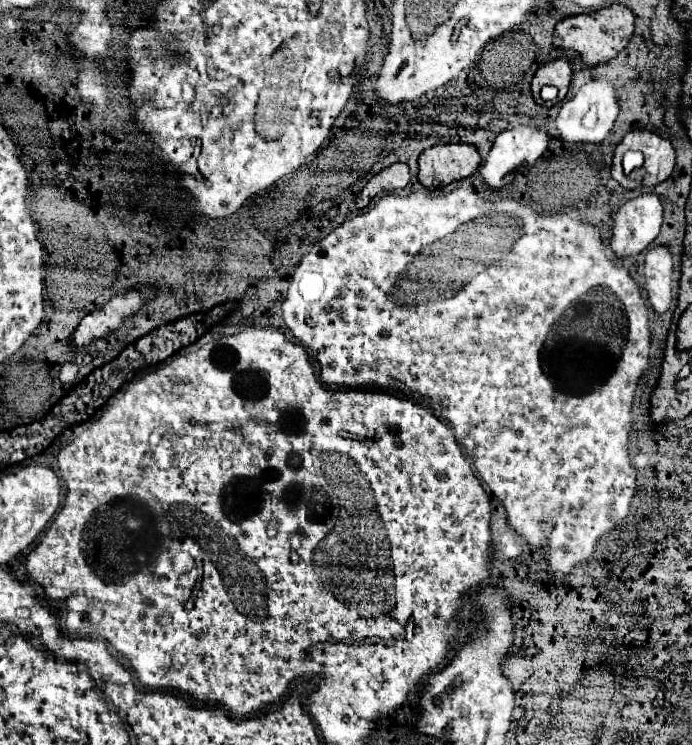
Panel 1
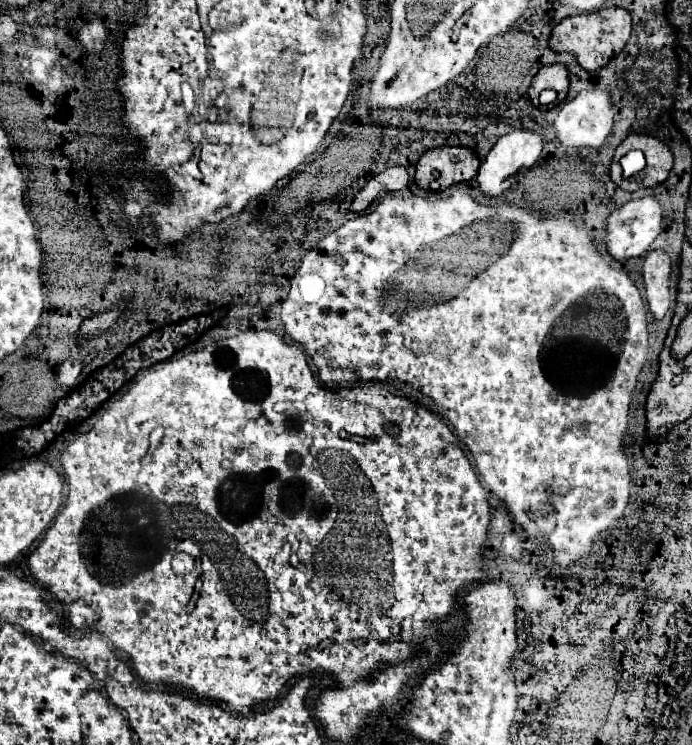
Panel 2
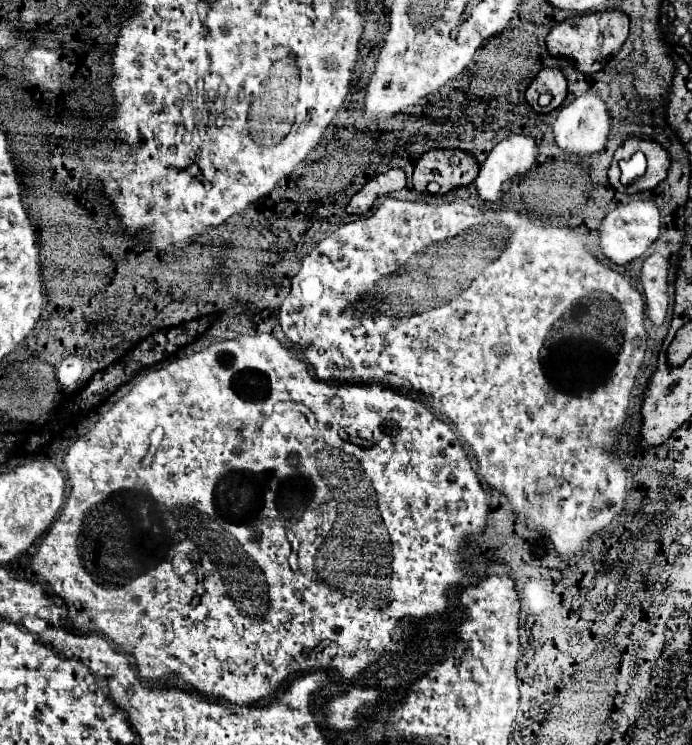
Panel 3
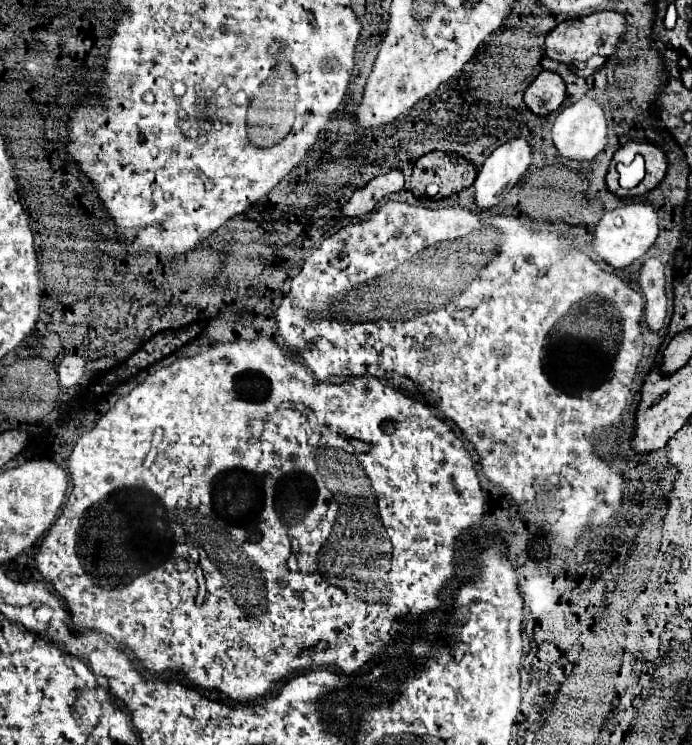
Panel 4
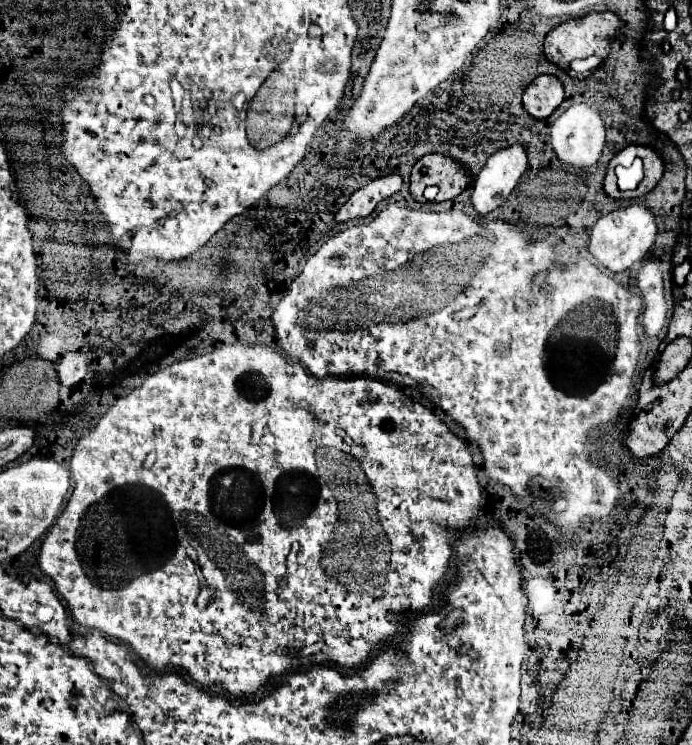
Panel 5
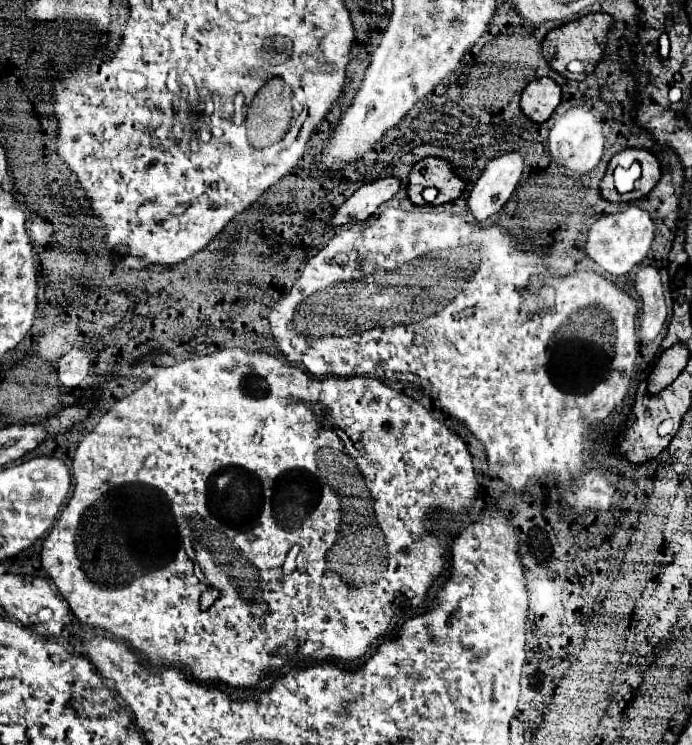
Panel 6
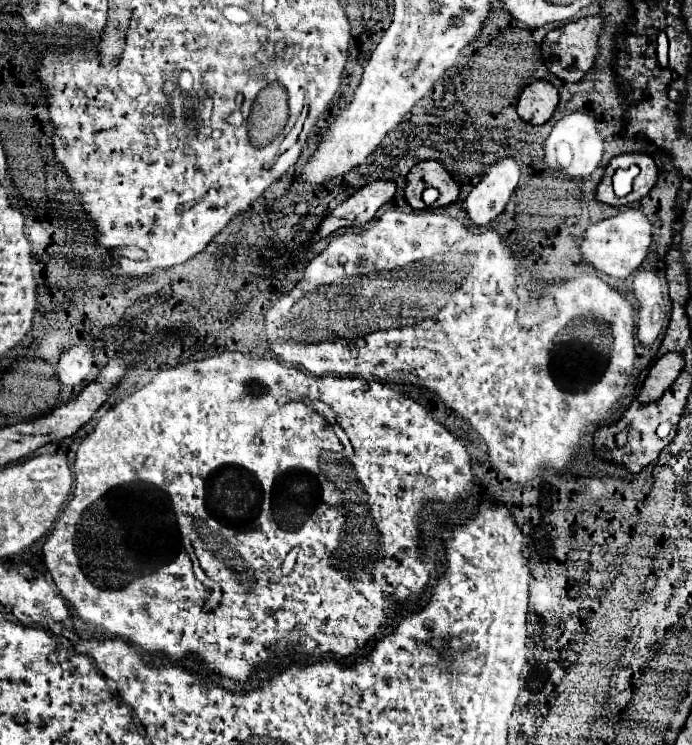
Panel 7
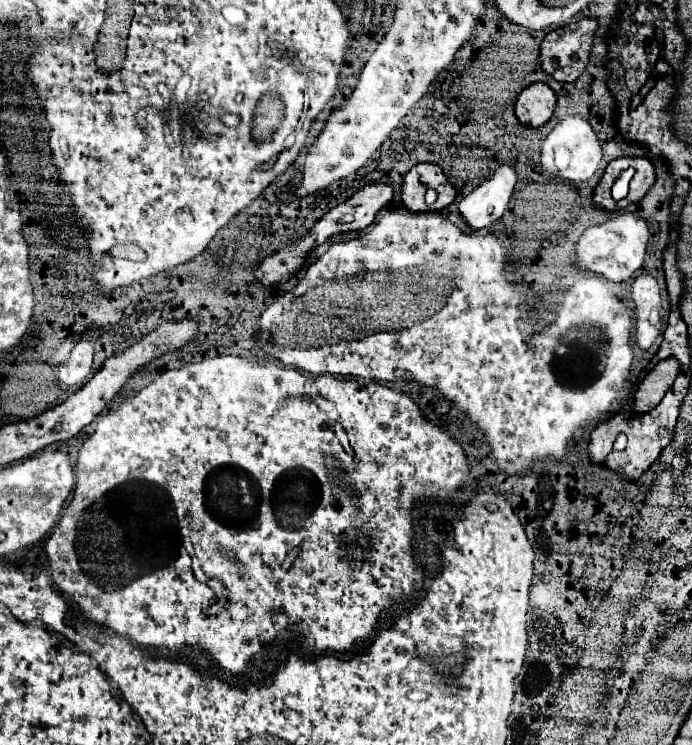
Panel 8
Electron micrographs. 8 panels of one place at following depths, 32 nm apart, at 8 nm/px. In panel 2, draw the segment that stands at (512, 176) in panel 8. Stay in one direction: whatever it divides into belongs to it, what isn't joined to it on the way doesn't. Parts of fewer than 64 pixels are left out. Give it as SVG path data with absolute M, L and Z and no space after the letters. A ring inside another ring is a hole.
M518 128L500 136L478 170L480 190L488 196L500 196L504 190L504 180L530 168L540 158L542 150L542 134L536 134L530 128Z

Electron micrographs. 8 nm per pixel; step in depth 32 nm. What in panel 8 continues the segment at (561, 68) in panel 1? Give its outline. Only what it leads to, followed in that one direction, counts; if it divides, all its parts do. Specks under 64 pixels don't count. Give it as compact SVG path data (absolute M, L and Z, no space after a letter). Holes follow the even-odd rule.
M534 82L528 88L522 90L516 102L516 116L526 126L542 126L550 120L552 112L556 108L556 92L544 84Z

